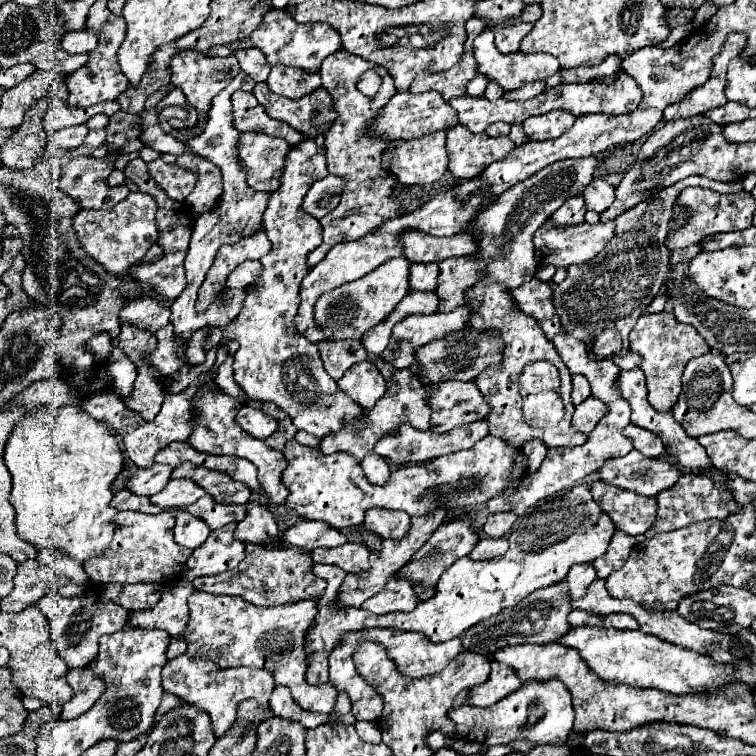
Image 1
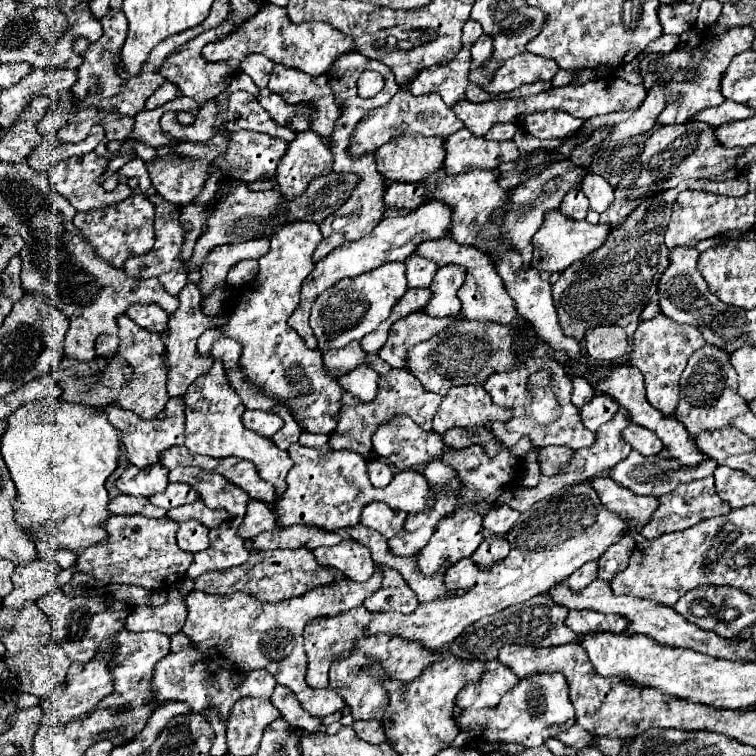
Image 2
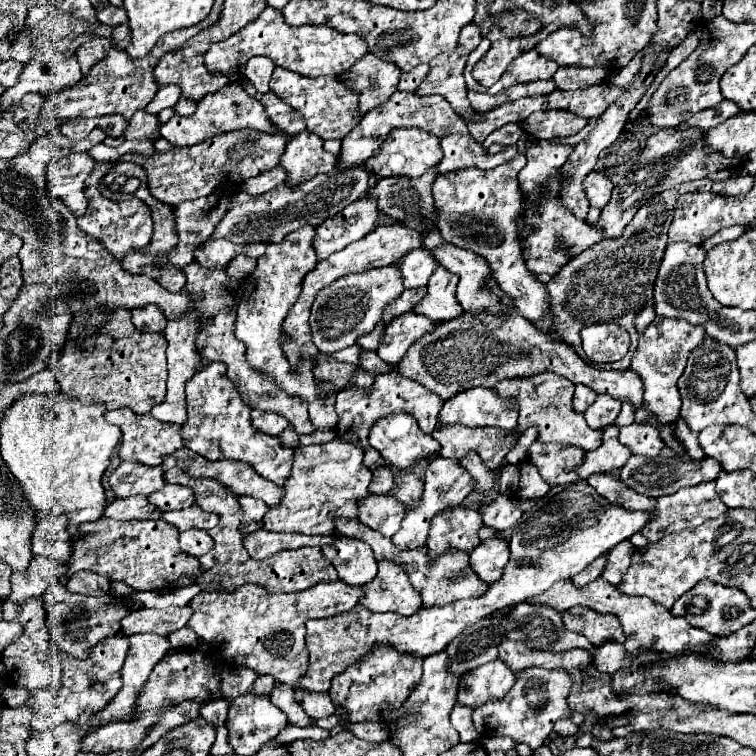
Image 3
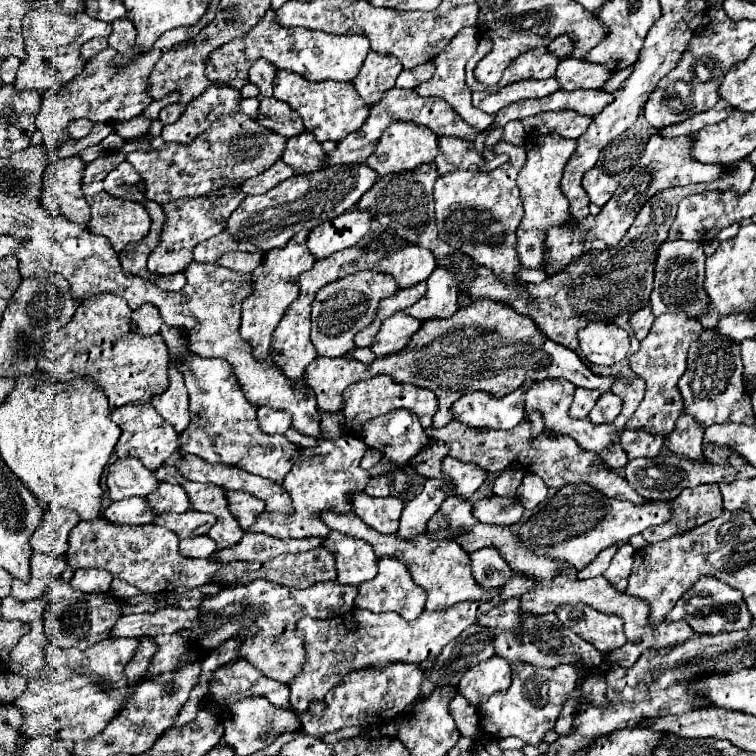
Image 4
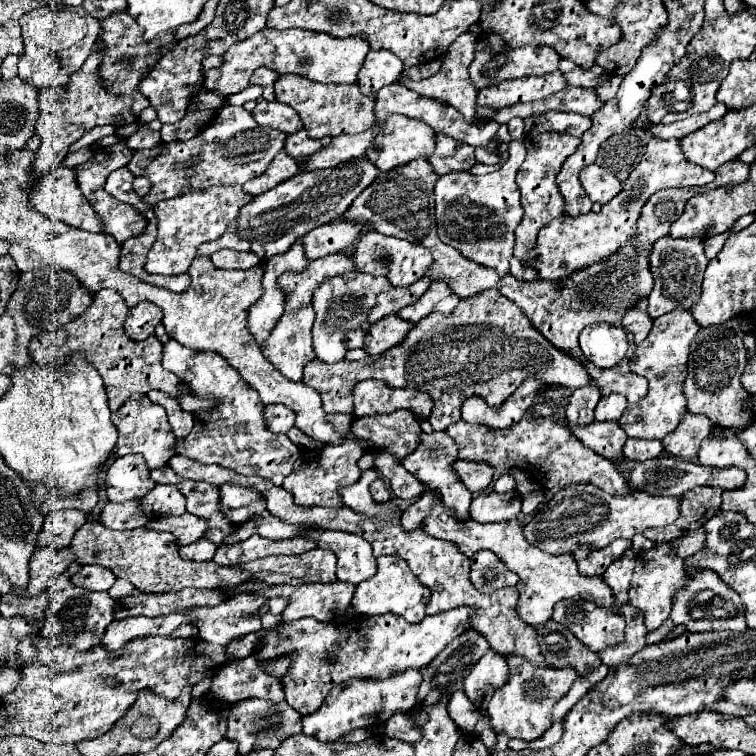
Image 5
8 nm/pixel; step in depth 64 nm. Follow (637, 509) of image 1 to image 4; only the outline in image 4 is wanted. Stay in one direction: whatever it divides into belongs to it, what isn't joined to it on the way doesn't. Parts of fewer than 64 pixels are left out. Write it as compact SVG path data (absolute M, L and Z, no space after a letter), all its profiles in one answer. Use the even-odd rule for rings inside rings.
M452 420L444 428L432 428L430 434L434 440L440 440L448 446L448 456L458 458L462 462L474 462L486 472L502 472L506 466L514 462L514 458L520 462L522 470L538 474L548 488L562 488L570 484L587 483L594 486L604 496L610 496L614 500L628 500L632 504L642 504L644 498L638 496L630 484L618 476L614 470L604 470L598 462L590 468L590 458L596 456L592 452L586 452L584 448L578 448L574 440L566 436L546 436L546 432L540 432L534 440L530 440L530 422L522 420L516 428L510 430L490 430L490 428L470 428L466 424L458 424L458 420Z

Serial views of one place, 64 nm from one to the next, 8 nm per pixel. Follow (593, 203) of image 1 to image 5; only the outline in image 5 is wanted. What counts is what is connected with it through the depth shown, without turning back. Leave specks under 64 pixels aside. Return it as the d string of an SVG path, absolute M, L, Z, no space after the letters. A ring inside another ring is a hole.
M592 164L592 166L584 168L580 172L580 182L582 182L586 194L590 196L590 200L598 202L598 204L610 202L610 198L614 198L622 190L620 180L614 174L606 172L598 164Z

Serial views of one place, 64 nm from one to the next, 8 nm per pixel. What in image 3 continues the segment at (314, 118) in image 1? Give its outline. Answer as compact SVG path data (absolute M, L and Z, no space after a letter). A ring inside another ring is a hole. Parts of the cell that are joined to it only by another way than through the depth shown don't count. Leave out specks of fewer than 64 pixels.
M266 92L260 98L262 106L266 108L266 114L270 118L272 124L276 124L278 128L282 128L284 132L296 136L298 132L306 130L306 120L294 120L294 110L290 106L286 106L278 96L274 96L274 92Z

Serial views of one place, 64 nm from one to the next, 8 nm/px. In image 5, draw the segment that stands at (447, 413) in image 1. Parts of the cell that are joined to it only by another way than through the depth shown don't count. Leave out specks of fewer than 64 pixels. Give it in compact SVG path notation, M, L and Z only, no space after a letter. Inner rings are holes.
M526 380L498 408L486 404L486 400L482 400L480 396L470 396L460 406L462 418L468 424L482 424L488 428L510 428L526 414L526 410L532 404L542 402L542 400L534 400L534 396L538 394L538 388L542 386L544 382L540 380Z

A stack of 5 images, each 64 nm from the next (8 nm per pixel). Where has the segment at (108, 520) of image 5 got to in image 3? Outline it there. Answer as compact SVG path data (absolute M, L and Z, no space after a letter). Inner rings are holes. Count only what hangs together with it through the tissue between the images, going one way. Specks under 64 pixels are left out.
M134 496L134 498L114 498L106 506L108 518L118 520L156 520L162 516L160 508L154 508L146 496Z

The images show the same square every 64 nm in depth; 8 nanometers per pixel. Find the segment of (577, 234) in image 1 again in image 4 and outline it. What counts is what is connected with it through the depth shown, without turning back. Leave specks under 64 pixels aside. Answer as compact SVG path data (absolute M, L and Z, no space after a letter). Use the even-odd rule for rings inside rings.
M538 136L528 138L526 142L526 154L528 160L518 174L518 188L524 202L524 218L518 226L518 258L526 268L544 270L544 258L546 258L546 228L552 228L556 224L570 224L572 216L568 208L564 208L564 196L560 192L560 178L562 170L572 156L576 148L576 140L566 140L560 136Z

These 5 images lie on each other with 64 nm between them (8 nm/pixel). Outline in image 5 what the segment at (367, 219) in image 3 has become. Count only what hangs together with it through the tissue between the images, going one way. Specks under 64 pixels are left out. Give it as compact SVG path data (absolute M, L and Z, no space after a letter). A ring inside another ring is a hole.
M344 218L322 224L302 238L306 258L314 260L314 258L324 258L328 254L342 252L350 248L356 240L360 240L362 234L364 234L364 224L350 222Z

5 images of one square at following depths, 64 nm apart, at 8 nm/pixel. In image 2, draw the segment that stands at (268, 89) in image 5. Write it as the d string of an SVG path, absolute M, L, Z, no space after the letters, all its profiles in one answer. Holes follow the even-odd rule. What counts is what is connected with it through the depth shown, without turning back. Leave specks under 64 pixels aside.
M246 54L246 56L242 58L240 70L246 72L246 74L254 80L254 84L256 84L258 88L266 88L268 80L270 80L272 66L274 66L274 64L270 64L270 60L266 60L266 56L262 56L262 54Z

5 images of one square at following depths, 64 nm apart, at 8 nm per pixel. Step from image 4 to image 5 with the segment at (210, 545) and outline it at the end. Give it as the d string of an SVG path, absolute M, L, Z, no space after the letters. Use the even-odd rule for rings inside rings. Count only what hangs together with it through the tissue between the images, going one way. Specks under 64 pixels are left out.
M200 538L200 540L196 540L196 542L188 544L188 546L182 546L182 548L180 548L180 556L182 556L184 560L198 560L198 562L202 562L202 560L212 560L216 548L218 548L218 546L216 546L214 542L206 540L206 538Z

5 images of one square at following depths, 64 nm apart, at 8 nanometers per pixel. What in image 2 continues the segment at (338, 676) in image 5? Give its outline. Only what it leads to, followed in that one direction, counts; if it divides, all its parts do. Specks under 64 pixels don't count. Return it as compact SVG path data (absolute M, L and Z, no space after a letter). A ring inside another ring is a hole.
M588 482L574 484L560 498L556 498L554 506L544 510L534 508L530 516L522 516L518 524L514 524L510 530L510 554L504 560L484 570L470 558L462 558L460 562L452 564L444 574L444 586L448 592L444 598L420 604L412 614L376 614L360 608L310 620L304 632L304 650L308 654L306 682L312 688L326 688L330 662L336 656L346 656L354 648L354 640L366 634L398 634L402 638L420 640L426 648L432 650L450 644L480 618L500 612L508 606L522 604L530 600L530 596L546 592L552 586L564 582L582 564L598 560L608 550L608 546L612 546L618 536L624 534L624 530L626 524L614 516L614 512L602 508L594 488ZM460 590L464 590L464 594L458 594Z

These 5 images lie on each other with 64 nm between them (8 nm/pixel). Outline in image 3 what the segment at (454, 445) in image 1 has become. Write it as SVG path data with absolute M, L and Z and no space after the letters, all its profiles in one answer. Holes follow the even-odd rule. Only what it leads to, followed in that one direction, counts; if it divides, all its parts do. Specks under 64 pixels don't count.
M394 412L394 414L378 420L374 424L374 428L370 430L368 440L370 440L370 446L376 448L382 454L386 464L402 468L402 470L410 468L414 462L418 462L422 458L434 458L442 450L442 446L432 438L432 434L422 432L418 422L410 414L406 414L406 412Z

